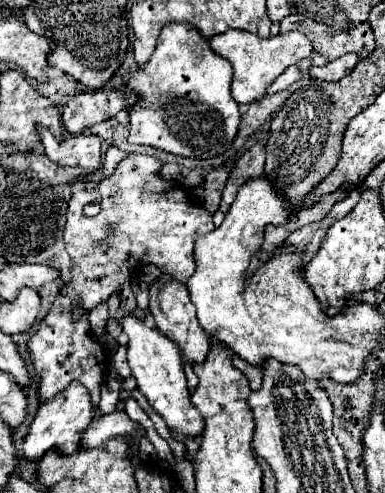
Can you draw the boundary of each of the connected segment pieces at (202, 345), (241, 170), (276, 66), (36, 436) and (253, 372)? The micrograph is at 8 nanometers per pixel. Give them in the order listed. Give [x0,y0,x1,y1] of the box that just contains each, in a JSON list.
[[149,276,211,392],[221,142,265,214],[209,30,313,104],[23,382,95,462],[235,356,263,390]]

